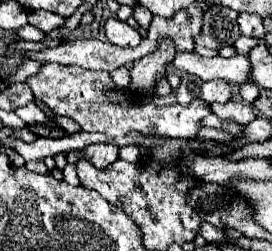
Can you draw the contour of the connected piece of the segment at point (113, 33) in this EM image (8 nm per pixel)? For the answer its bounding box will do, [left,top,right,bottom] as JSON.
[104,18,142,48]

